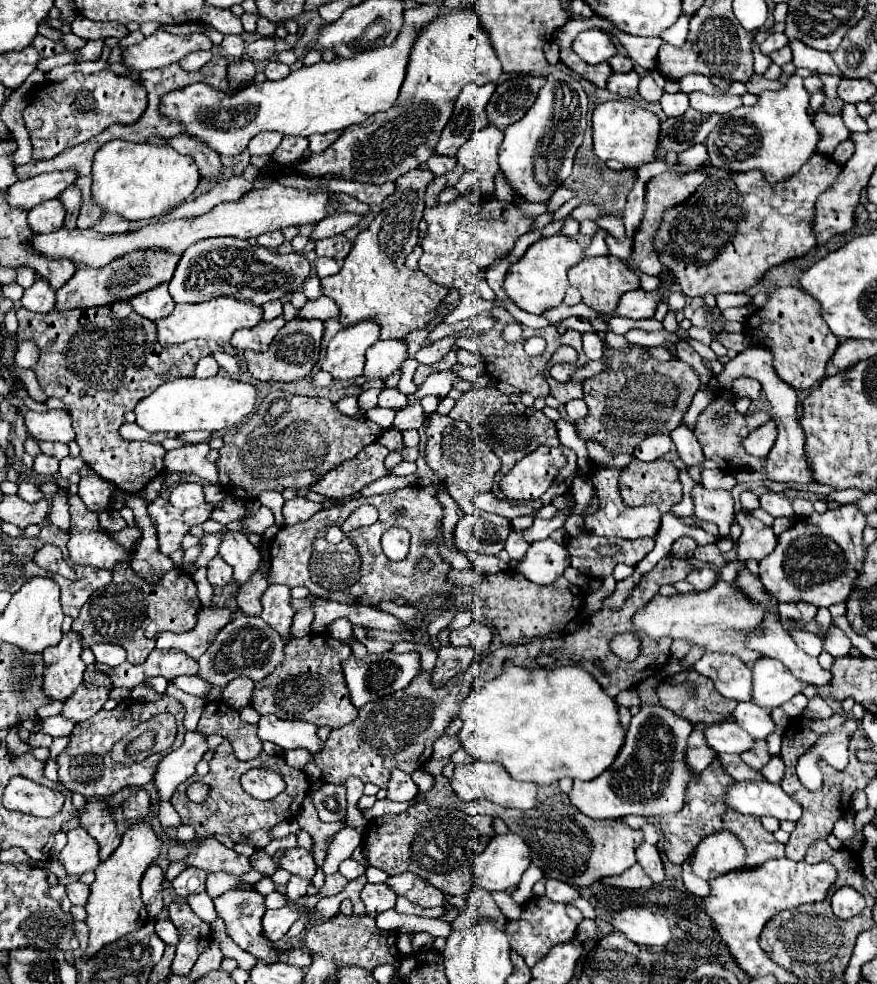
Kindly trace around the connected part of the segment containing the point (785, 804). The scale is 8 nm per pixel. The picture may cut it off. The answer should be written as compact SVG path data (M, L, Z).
M766 780L736 782L726 792L726 804L756 816L774 816L778 820L796 822L802 816L802 806L790 798L780 784L770 784Z

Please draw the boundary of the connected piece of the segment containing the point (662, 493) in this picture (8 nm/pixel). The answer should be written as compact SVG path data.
M632 460L632 464L622 470L620 494L626 506L642 506L648 502L664 514L682 500L682 484L676 466L668 460Z

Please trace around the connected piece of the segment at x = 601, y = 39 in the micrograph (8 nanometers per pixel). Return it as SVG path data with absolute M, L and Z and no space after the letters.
M604 30L580 32L572 44L574 52L588 64L600 64L616 54L616 44Z

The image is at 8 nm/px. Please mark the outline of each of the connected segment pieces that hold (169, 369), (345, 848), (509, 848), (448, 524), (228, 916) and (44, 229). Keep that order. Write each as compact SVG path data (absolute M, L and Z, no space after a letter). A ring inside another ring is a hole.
M128 302L108 304L106 308L86 308L86 310L68 310L68 312L50 312L46 316L32 314L26 308L18 310L18 342L32 340L40 348L40 360L36 364L36 378L46 396L60 398L72 416L72 426L76 432L76 442L80 446L82 460L104 480L112 482L122 492L138 494L150 480L164 472L166 450L162 444L150 442L128 442L120 436L120 426L124 414L134 410L136 404L154 392L160 384L166 384L176 378L194 376L194 366L200 358L210 354L206 340L192 340L176 346L160 346L156 338L154 322L138 316Z
M344 826L342 830L338 830L334 834L334 838L330 840L330 846L328 846L328 854L326 854L326 860L322 864L322 870L326 874L334 874L338 872L338 866L342 860L350 858L352 852L360 846L362 842L362 836L350 828L350 826Z
M494 836L486 850L474 860L474 886L486 892L508 890L520 882L520 876L530 866L530 850L520 836Z
M444 490L444 492L436 492L436 498L438 498L438 502L442 502L440 506L442 506L442 512L444 512L444 522L442 522L442 526L444 526L444 542L446 542L446 546L448 546L450 550L456 550L456 548L452 546L452 530L454 530L456 522L464 516L464 512L462 512L460 506L448 496L446 490Z
M230 890L230 892L224 892L222 896L214 898L214 906L216 906L218 916L226 924L228 936L242 950L250 952L252 956L256 956L258 960L262 960L266 964L278 962L278 952L274 950L274 944L268 938L264 938L264 934L262 934L262 916L266 912L266 906L264 906L264 898L256 890Z
M54 198L54 200L46 200L38 206L34 206L28 214L28 222L32 226L34 232L42 232L42 234L50 234L56 232L64 226L64 218L66 218L66 210L64 204Z

